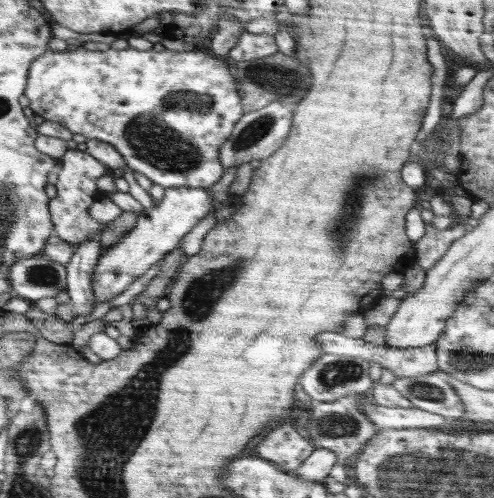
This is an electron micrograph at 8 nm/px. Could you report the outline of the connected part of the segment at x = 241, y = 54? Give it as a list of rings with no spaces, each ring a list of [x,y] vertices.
[[[245,31],[241,38],[238,38],[236,46],[228,53],[228,57],[242,62],[242,60],[254,60],[254,58],[272,56],[276,52],[278,52],[278,46],[273,36],[252,34]]]

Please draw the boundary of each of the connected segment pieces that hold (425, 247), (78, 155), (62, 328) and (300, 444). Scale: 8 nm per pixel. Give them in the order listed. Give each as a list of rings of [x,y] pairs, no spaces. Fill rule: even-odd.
[[[431,209],[421,210],[425,234],[414,243],[417,252],[416,264],[426,271],[430,270],[440,258],[443,258],[449,246],[455,240],[462,238],[470,228],[466,221],[462,223],[456,221],[453,226],[446,228],[446,230],[436,230],[432,223],[434,216]]]
[[[77,148],[68,149],[64,156],[61,156],[61,167],[54,179],[54,197],[51,200],[52,222],[56,223],[55,233],[58,238],[64,242],[72,244],[74,249],[84,242],[90,241],[96,237],[96,234],[102,233],[102,226],[98,220],[90,218],[88,208],[106,196],[105,192],[100,192],[96,186],[96,180],[106,174],[106,165],[100,164],[99,159],[88,154],[87,151],[81,151]]]
[[[29,310],[24,316],[28,318],[35,328],[41,333],[41,337],[54,344],[71,345],[74,341],[74,333],[62,319],[56,315],[48,315],[43,311]]]
[[[285,422],[273,430],[258,444],[258,457],[278,465],[283,471],[293,472],[317,449],[302,437],[296,424]]]

